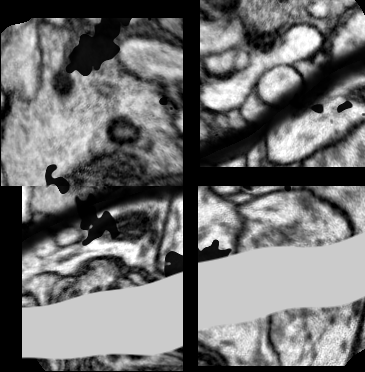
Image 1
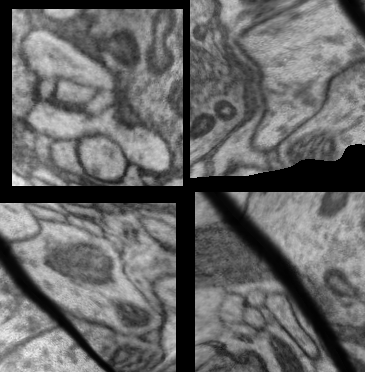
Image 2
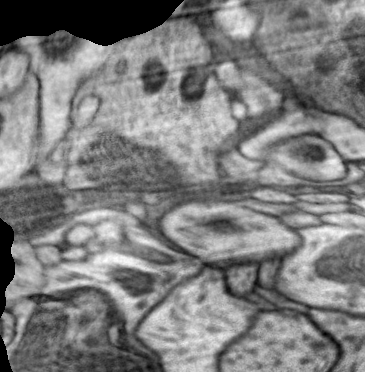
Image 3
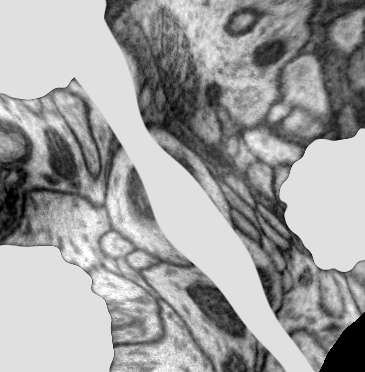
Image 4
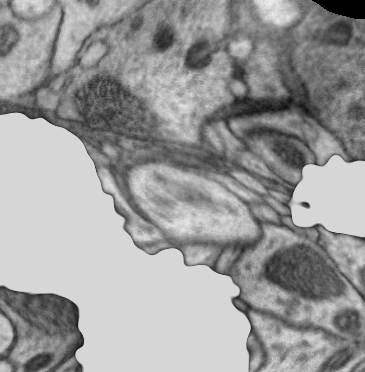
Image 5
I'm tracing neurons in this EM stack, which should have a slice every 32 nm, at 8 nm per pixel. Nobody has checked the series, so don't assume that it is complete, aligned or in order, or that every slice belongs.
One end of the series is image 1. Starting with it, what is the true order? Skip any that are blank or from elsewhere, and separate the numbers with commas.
1, 2, 4, 3, 5

